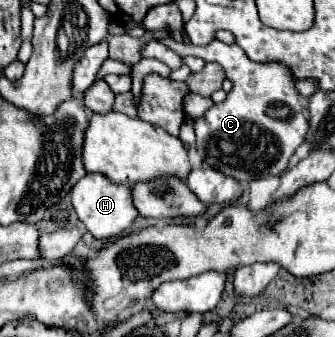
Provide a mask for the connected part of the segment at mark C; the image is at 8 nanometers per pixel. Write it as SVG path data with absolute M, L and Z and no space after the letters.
M173 38L163 40L171 50L181 56L197 56L201 60L217 62L223 66L223 72L233 82L233 90L219 104L213 104L205 116L193 120L197 134L197 154L203 158L203 164L233 176L239 182L251 182L253 178L279 176L293 152L301 146L309 122L303 106L299 106L299 94L295 90L295 80L281 64L263 64L251 61L236 44L223 44L219 40L209 42L207 46L179 44Z

